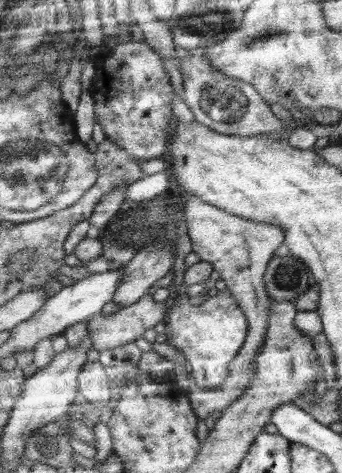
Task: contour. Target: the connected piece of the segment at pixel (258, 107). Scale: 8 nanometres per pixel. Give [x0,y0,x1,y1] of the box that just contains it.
[180,49,293,138]

